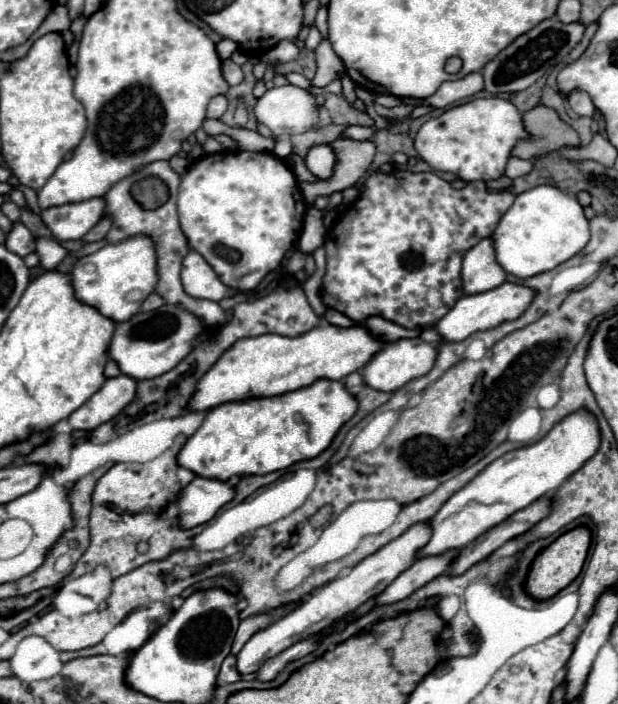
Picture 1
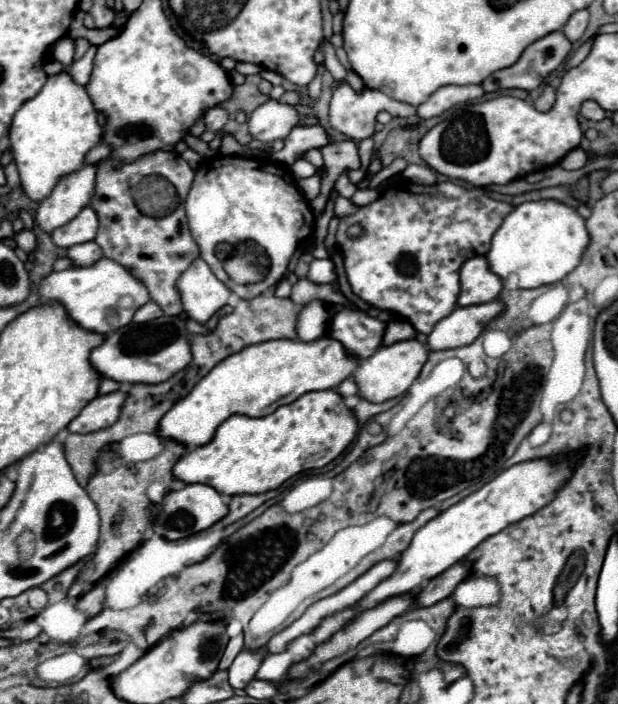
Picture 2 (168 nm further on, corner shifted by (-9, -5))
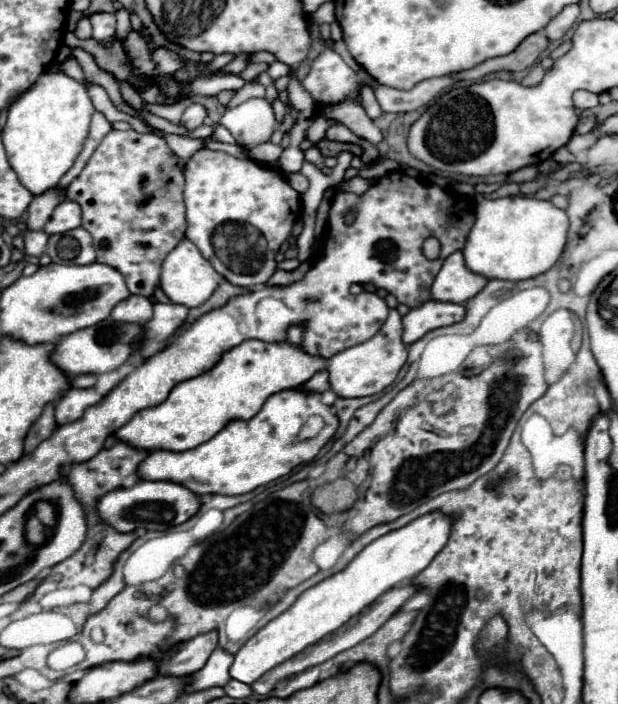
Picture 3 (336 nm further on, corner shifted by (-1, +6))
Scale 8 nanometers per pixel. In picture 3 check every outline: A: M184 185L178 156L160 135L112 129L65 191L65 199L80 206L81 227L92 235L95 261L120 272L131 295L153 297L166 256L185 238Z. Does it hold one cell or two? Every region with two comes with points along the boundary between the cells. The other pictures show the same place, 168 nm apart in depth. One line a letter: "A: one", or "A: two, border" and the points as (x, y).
A: one

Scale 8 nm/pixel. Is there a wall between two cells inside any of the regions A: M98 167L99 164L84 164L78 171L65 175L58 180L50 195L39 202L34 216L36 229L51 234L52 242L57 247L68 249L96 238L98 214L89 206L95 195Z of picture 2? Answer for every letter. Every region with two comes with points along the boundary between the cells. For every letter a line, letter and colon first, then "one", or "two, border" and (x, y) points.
A: two, border (88, 206), (84, 206), (71, 219), (61, 226), (57, 226), (50, 233)

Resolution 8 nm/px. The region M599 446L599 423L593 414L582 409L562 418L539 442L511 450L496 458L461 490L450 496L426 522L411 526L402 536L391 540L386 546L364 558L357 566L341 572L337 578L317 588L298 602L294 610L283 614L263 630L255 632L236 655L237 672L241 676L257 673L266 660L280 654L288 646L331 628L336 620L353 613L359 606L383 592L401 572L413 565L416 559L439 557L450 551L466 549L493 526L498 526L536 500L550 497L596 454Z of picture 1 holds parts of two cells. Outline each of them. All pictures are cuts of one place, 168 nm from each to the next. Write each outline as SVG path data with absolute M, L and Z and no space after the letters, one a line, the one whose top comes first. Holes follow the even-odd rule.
M582 409L562 418L539 442L519 448L518 450L511 450L511 452L503 454L500 458L496 458L494 462L487 465L467 485L463 486L461 490L450 496L435 515L427 519L426 523L429 525L429 529L431 529L431 538L428 539L425 546L416 550L416 559L439 557L441 554L450 553L450 551L458 552L466 549L471 542L474 542L481 534L487 533L487 530L493 528L493 526L498 526L499 523L506 521L513 514L519 513L519 510L527 508L536 500L550 497L573 473L579 470L588 459L591 459L596 454L599 446L599 423L597 423L593 414Z
M426 522L411 526L402 536L391 540L386 546L364 558L357 566L341 572L337 578L327 582L325 586L317 588L311 595L298 602L294 610L283 614L263 630L255 632L236 655L236 667L239 675L257 673L259 667L269 658L280 654L288 646L293 646L299 640L310 638L311 635L322 633L322 630L331 628L336 620L353 613L359 606L367 603L369 599L374 599L401 572L416 562L416 550L425 546L430 538L431 529Z

